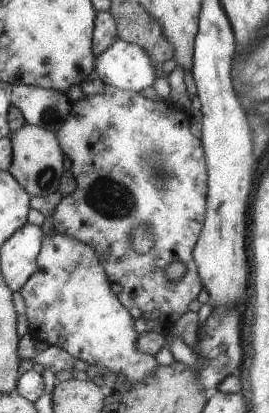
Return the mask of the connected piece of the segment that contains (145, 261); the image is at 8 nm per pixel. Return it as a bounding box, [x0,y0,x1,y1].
[52,84,206,332]

